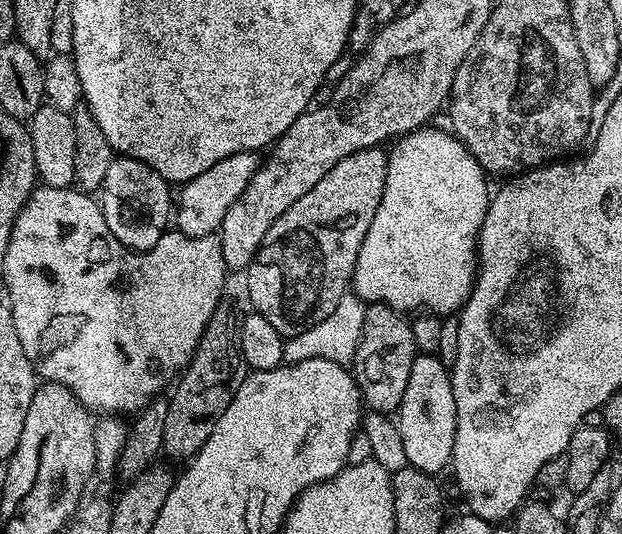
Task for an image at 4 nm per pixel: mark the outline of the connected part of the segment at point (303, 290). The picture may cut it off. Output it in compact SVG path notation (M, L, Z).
M378 146L344 156L344 160L340 160L332 172L327 172L314 187L304 192L304 196L300 196L300 200L296 200L296 204L292 204L292 208L288 208L288 212L284 212L284 216L280 216L280 220L268 228L262 246L254 255L244 277L250 302L254 305L251 307L268 320L284 339L299 338L316 324L328 320L328 316L336 312L336 304L340 304L342 297L348 293L354 277L358 249L384 196L389 163L387 151Z

